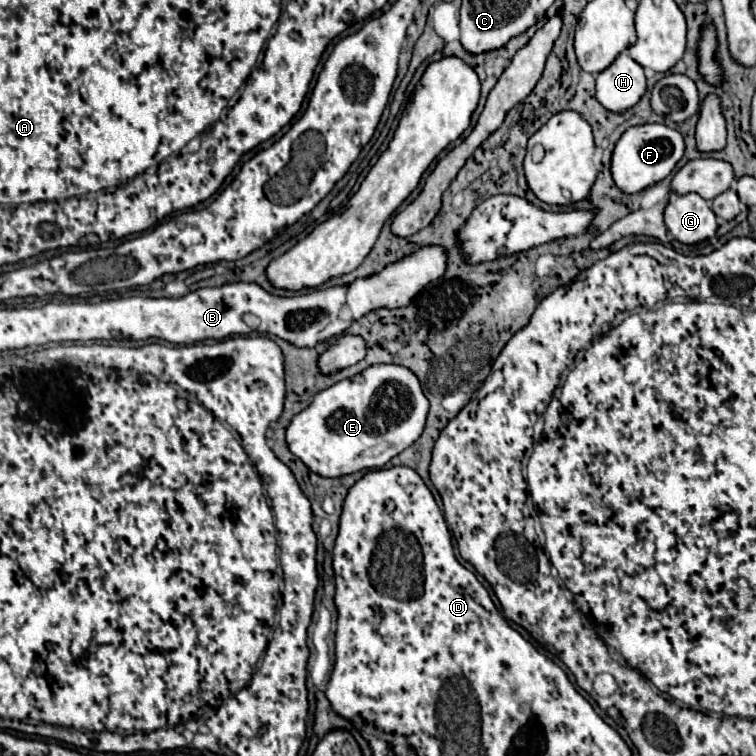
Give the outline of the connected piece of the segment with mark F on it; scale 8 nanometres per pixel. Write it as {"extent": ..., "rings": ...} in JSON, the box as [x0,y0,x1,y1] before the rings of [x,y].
{"extent":[612,124,684,194],"rings":[[[642,124],[628,128],[614,146],[612,152],[612,180],[624,194],[636,194],[660,180],[664,180],[678,160],[684,156],[684,138],[678,130],[664,124]]]}

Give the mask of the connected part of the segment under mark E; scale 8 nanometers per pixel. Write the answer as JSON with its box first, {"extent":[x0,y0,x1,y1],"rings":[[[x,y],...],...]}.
{"extent":[286,366,428,478],"rings":[[[370,366],[362,374],[318,392],[312,404],[292,418],[286,428],[286,444],[308,470],[324,478],[376,470],[420,438],[428,406],[418,378],[408,368]]]}

